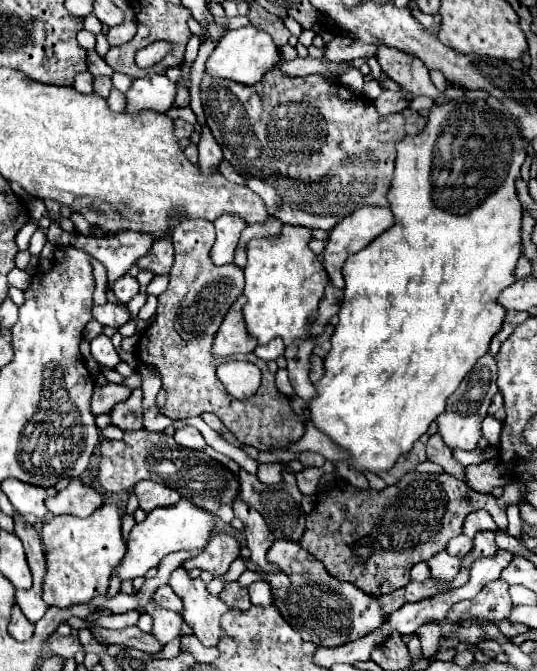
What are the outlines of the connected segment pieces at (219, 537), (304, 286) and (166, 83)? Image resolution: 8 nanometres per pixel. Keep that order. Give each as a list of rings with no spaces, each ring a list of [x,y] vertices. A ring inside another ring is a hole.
[[[212,534],[208,544],[204,546],[204,550],[186,560],[182,564],[184,570],[192,570],[192,568],[200,568],[200,570],[208,570],[214,576],[222,576],[228,572],[228,566],[240,556],[238,550],[238,542],[236,538],[228,536],[228,534]]]
[[[284,226],[280,238],[276,240],[250,240],[246,254],[248,262],[244,266],[246,274],[246,306],[244,320],[248,334],[256,338],[258,344],[268,344],[274,338],[282,338],[286,346],[296,340],[308,338],[310,322],[316,320],[318,304],[324,298],[324,288],[328,274],[322,262],[308,248],[310,230],[304,226]],[[318,286],[318,288],[314,288]]]
[[[148,74],[134,78],[126,96],[126,114],[138,114],[142,110],[152,110],[164,114],[176,98],[176,84],[168,76]]]

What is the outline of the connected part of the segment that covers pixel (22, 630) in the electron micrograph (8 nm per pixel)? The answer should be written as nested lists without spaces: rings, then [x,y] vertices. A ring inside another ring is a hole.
[[[14,606],[12,610],[12,620],[10,620],[10,626],[8,626],[8,632],[12,638],[16,638],[18,642],[26,642],[32,638],[34,634],[34,624],[30,624],[26,620],[26,616],[20,612],[18,606]]]

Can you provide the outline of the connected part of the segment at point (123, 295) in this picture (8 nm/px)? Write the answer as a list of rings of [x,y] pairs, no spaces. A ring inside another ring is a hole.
[[[120,276],[114,284],[112,284],[112,290],[114,290],[114,294],[118,296],[118,300],[120,302],[124,302],[124,304],[128,304],[136,294],[138,294],[138,288],[140,288],[140,284],[136,282],[136,278],[132,278],[132,276]]]

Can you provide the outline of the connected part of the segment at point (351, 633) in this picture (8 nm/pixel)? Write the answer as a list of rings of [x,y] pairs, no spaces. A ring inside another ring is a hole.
[[[478,532],[474,538],[474,548],[470,554],[466,554],[460,560],[460,572],[452,582],[442,582],[442,580],[434,580],[428,578],[424,582],[410,582],[408,586],[386,594],[386,596],[372,596],[372,594],[364,594],[360,588],[352,586],[350,582],[340,582],[336,578],[332,578],[322,562],[318,562],[316,558],[312,558],[312,554],[308,554],[298,542],[288,542],[288,540],[276,540],[272,544],[272,548],[268,550],[268,560],[276,566],[280,566],[280,570],[284,574],[290,576],[292,584],[290,588],[280,588],[272,592],[274,604],[280,610],[280,614],[288,620],[288,624],[300,632],[302,640],[306,642],[314,642],[316,646],[340,646],[344,642],[356,640],[376,628],[380,628],[384,624],[384,620],[398,610],[400,606],[404,606],[406,602],[416,602],[416,600],[424,600],[430,598],[438,592],[448,592],[452,588],[460,588],[468,582],[470,578],[470,566],[474,560],[478,558],[488,558],[494,556],[498,552],[496,546],[496,536],[494,532]]]

